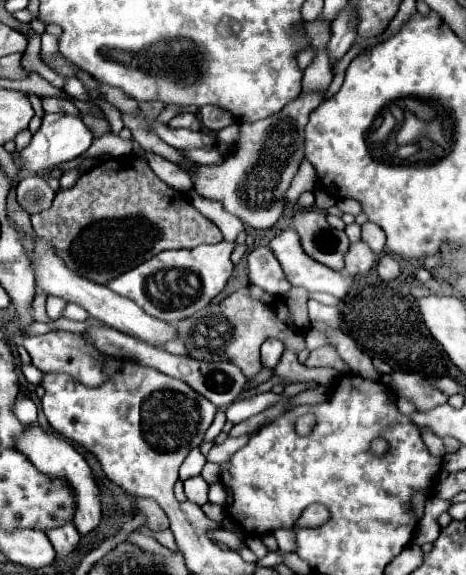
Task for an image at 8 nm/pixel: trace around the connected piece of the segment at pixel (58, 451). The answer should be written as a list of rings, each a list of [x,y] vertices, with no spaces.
[[[39,425],[25,427],[23,431],[23,443],[19,443],[19,451],[27,455],[27,459],[37,467],[39,473],[47,475],[51,481],[67,481],[67,485],[75,491],[75,513],[73,521],[81,535],[87,535],[93,531],[101,521],[101,503],[99,503],[99,487],[93,479],[93,473],[87,465],[87,461],[73,449],[69,441],[65,441],[59,435],[43,431]]]

